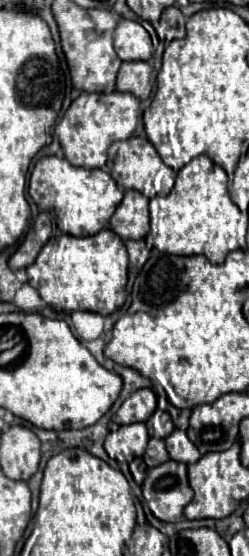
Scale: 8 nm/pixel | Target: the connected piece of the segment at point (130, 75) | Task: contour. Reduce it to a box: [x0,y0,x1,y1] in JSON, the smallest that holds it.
[117,62,153,100]

